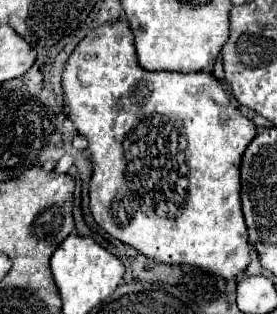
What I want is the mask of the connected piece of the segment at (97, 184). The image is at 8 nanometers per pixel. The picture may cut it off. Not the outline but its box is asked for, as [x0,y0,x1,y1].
[62,21,256,279]

